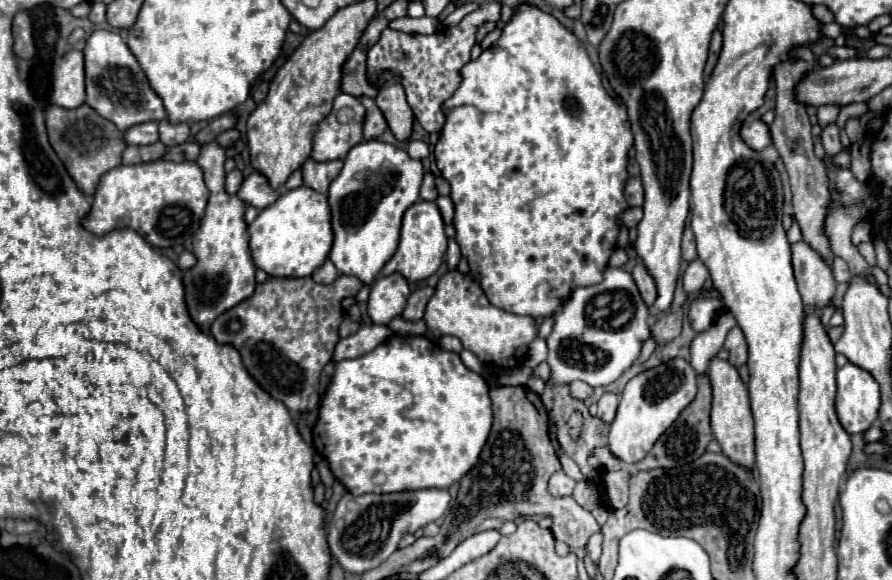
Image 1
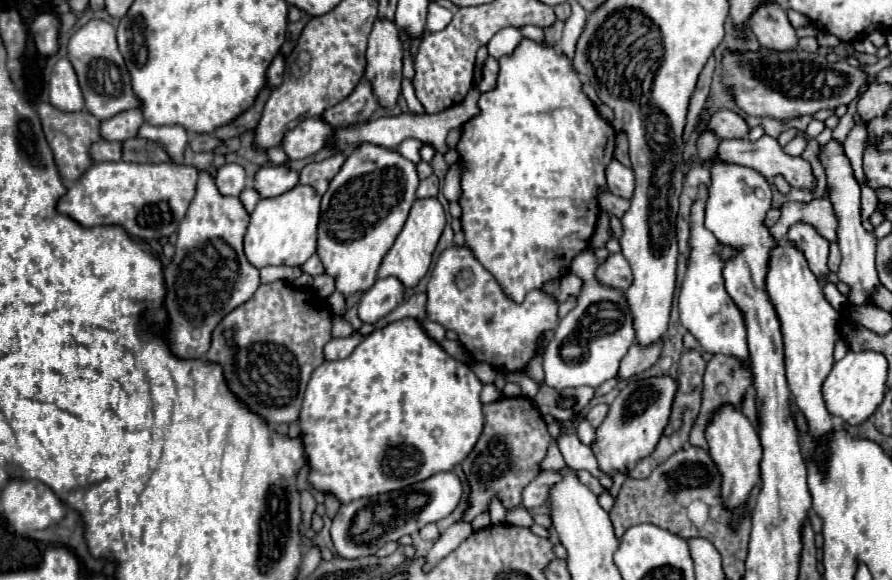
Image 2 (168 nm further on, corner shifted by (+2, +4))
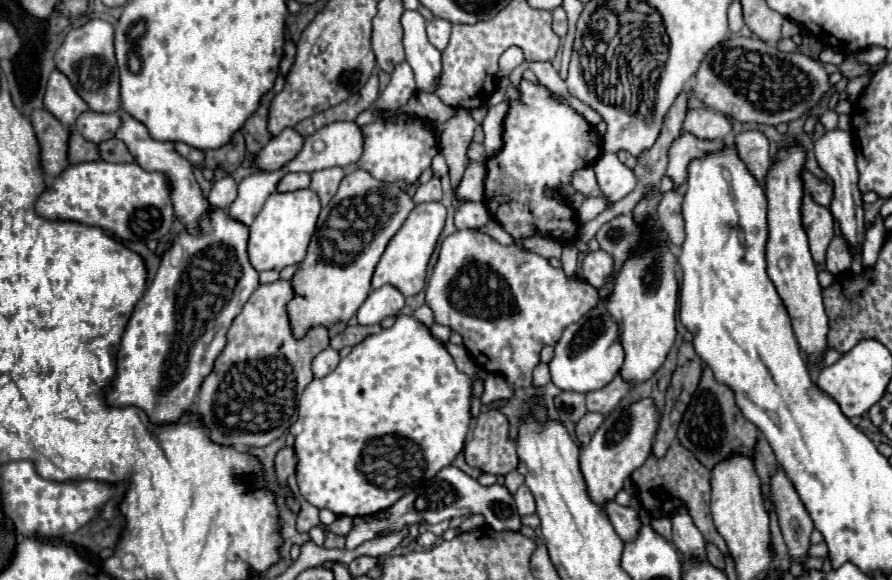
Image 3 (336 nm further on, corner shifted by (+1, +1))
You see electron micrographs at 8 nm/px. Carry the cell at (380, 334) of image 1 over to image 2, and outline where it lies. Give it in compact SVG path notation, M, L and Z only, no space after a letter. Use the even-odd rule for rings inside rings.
M355 332L353 336L347 336L347 338L333 338L323 348L325 360L341 360L341 358L347 358L353 352L353 348L359 344L359 340L363 340L363 336L359 332Z

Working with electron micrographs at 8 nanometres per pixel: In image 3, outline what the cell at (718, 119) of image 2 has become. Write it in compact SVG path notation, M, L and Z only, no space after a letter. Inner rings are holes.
M688 109L684 119L684 131L700 139L726 139L732 133L732 125L726 115L712 109Z

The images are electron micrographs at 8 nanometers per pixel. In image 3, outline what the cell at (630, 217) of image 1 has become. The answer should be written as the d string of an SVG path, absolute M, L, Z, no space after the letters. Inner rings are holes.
M584 167L584 169L576 171L574 173L574 179L572 179L572 185L584 197L602 197L602 191L600 191L600 187L596 183L596 177L594 177L592 167Z

